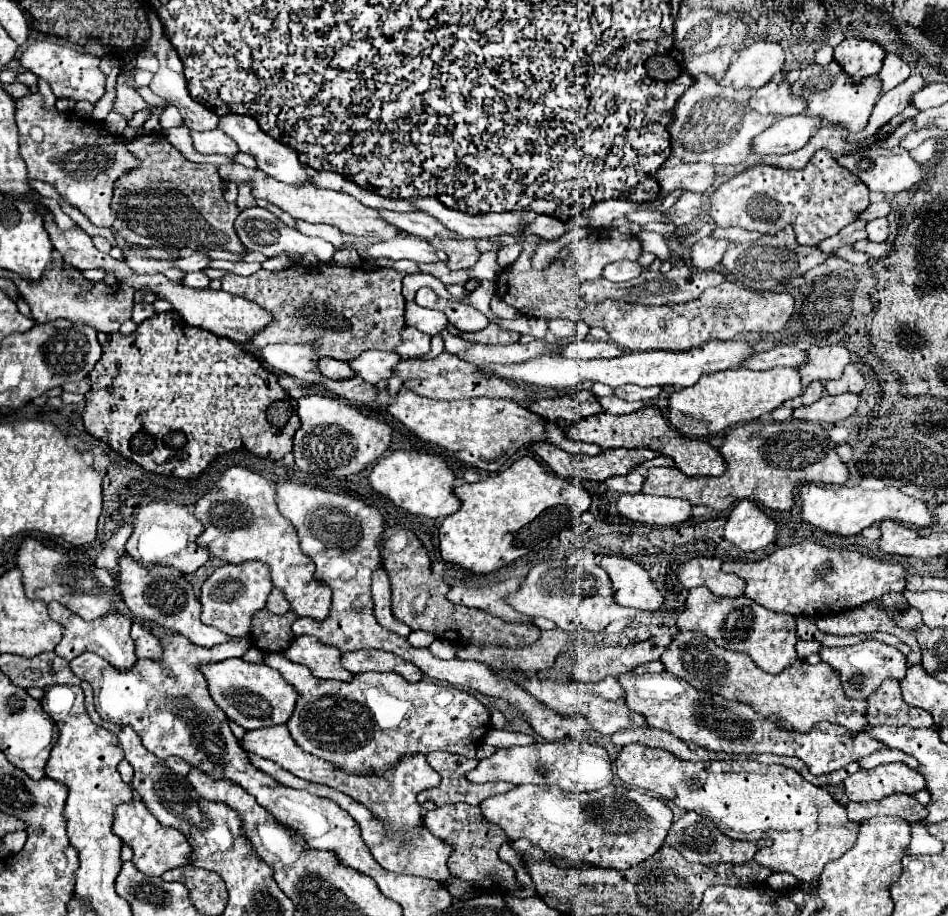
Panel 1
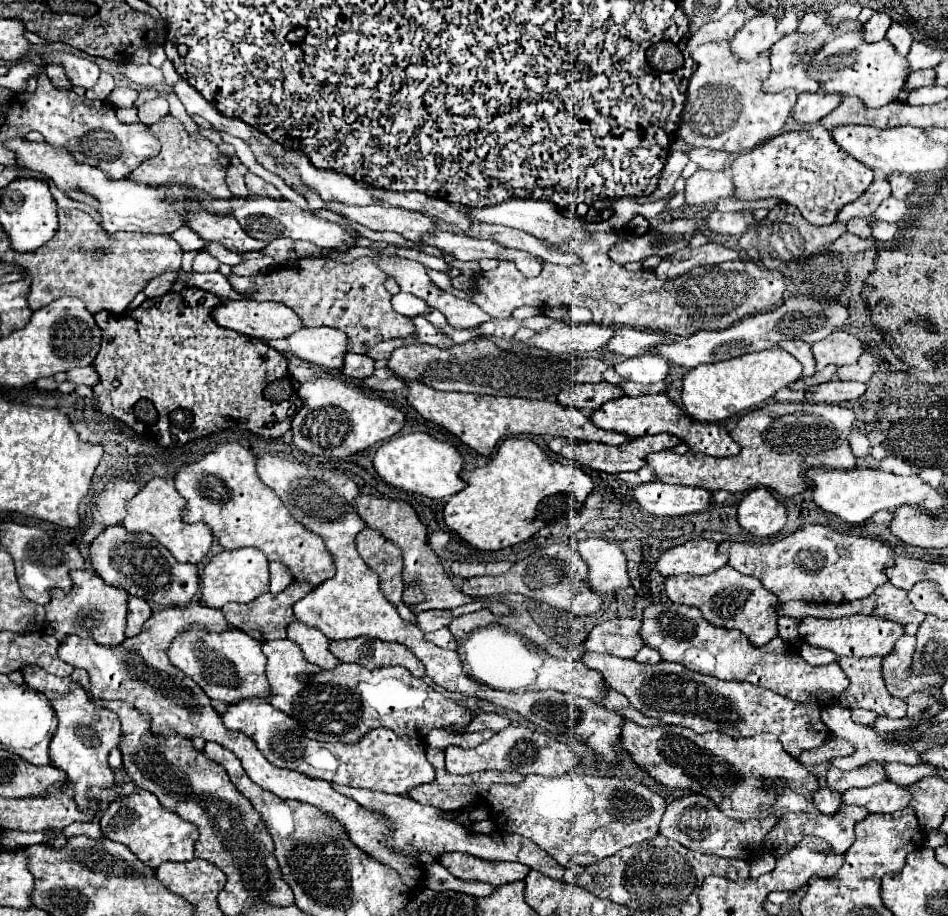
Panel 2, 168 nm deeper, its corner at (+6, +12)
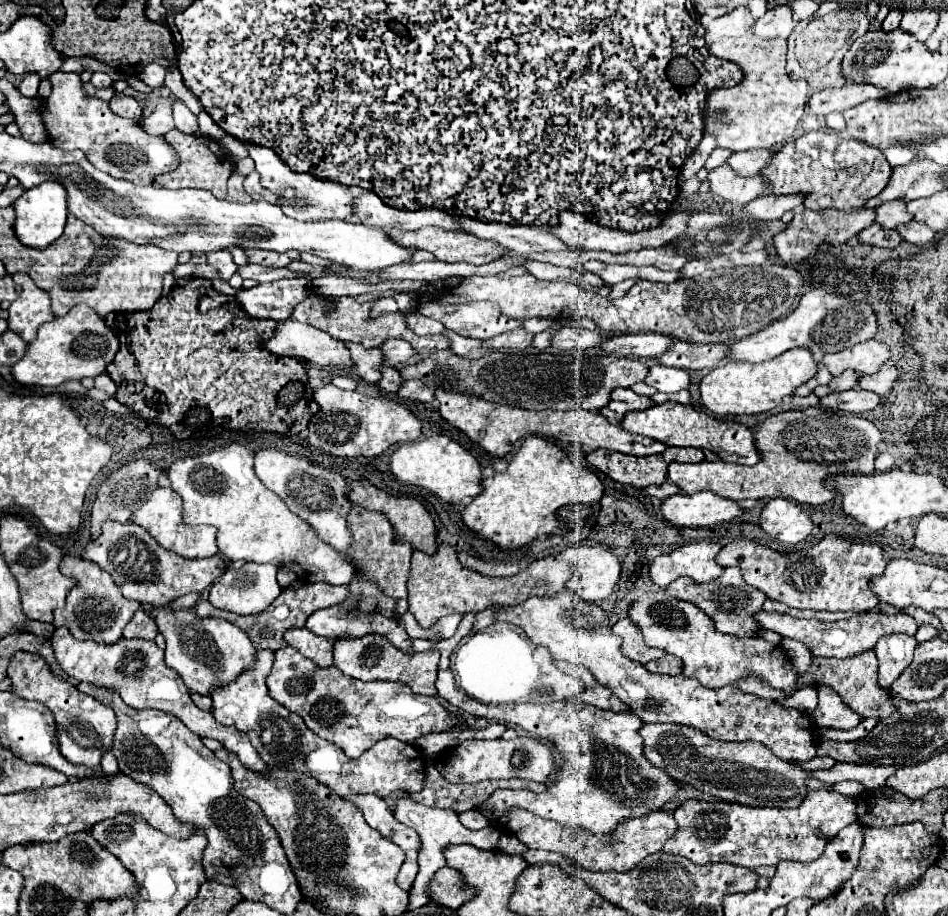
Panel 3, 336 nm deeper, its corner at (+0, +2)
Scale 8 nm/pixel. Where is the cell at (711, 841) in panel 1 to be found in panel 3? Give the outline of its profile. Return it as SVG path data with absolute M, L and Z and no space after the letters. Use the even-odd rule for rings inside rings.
M833 789L811 791L801 807L797 809L779 809L779 807L745 807L737 803L723 801L683 801L675 815L679 823L677 831L667 839L663 851L675 853L691 859L697 865L707 863L733 863L749 869L763 865L777 865L783 859L795 861L815 861L827 841L815 835L815 829L821 829L827 837L837 835L841 829L857 821L857 803L851 797L843 797Z

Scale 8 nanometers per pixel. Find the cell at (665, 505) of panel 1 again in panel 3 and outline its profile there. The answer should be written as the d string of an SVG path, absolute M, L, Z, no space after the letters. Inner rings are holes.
M677 493L661 503L661 513L675 527L711 527L739 517L743 509L737 501L715 493Z

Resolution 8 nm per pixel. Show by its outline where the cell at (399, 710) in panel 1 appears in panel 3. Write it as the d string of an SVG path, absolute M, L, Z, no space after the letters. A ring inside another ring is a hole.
M283 647L275 653L273 671L267 677L269 695L297 713L305 725L325 741L335 743L347 757L359 757L367 747L385 737L413 743L427 733L449 731L457 719L437 701L437 697L415 695L401 681L359 681L345 677L337 667L319 669L295 647Z

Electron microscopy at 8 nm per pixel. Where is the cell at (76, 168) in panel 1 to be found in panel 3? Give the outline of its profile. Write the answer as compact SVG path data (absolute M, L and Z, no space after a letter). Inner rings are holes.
M57 71L49 77L49 81L53 91L43 103L41 117L53 147L81 149L99 171L127 179L135 185L151 185L155 175L173 171L179 165L179 157L165 137L145 133L135 119L119 117L109 109L109 103L99 101L97 97L87 97L81 91L81 79L77 73Z

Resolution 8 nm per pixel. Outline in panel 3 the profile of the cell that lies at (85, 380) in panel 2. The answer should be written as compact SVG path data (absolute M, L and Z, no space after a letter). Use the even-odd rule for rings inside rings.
M101 373L99 377L95 377L95 387L97 389L101 389L101 391L105 391L105 393L109 393L109 395L115 395L115 383L109 379L109 375L107 373Z

